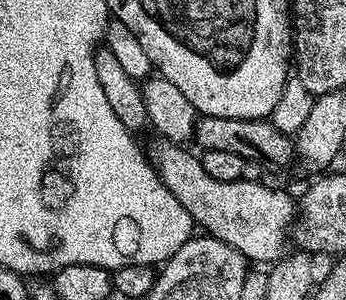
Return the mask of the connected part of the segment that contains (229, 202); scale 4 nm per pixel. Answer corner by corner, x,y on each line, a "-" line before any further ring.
162,139
156,142
149,149
151,164
169,195
189,211
192,222
198,228
200,225
206,236
221,239
221,243
233,247
251,263
274,263
284,256
283,248
289,245
289,230
297,216
294,196
270,189
259,181
240,179
224,183
221,179
212,179
201,167
199,157
191,154
187,147

